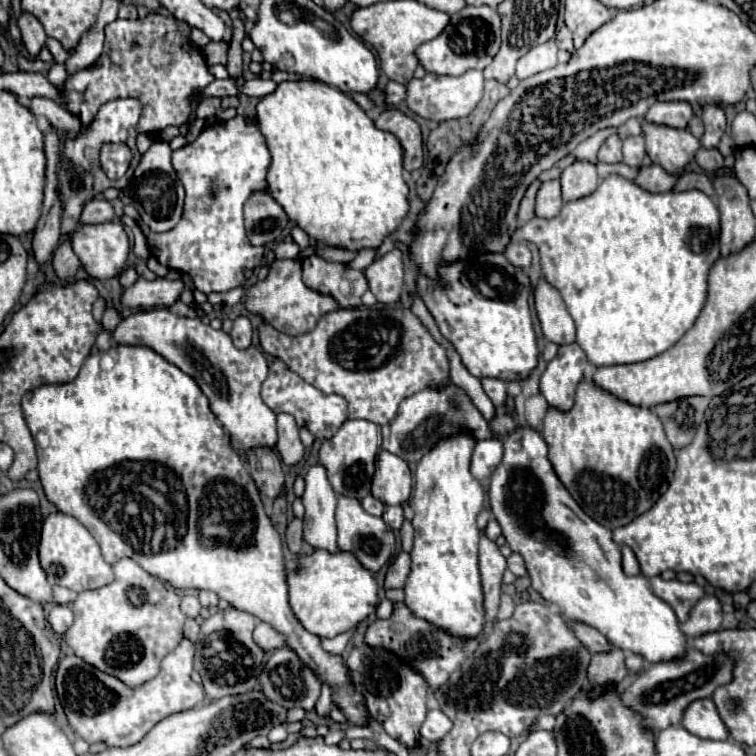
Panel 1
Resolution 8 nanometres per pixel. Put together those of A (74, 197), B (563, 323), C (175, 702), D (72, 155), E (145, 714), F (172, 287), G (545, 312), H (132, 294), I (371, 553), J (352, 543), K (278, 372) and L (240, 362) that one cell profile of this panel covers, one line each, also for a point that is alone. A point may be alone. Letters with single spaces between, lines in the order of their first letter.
A D
B G
C E
F H
I J
K
L

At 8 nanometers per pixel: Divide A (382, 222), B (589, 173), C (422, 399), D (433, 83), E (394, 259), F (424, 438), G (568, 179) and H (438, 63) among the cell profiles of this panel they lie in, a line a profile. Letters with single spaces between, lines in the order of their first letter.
A
B G
C F
D
E
H

